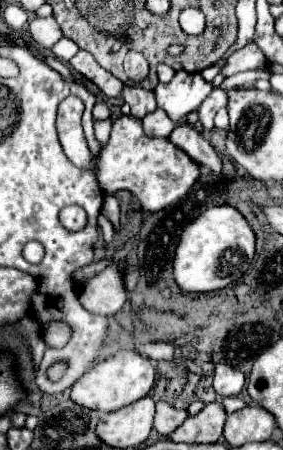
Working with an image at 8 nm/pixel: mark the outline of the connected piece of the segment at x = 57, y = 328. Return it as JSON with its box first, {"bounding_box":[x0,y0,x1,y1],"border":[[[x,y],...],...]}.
{"bounding_box":[44,322,70,348],"border":[[[54,322],[48,326],[46,334],[44,334],[44,342],[52,348],[60,348],[68,342],[70,338],[70,328],[66,324],[60,324],[60,322]]]}

